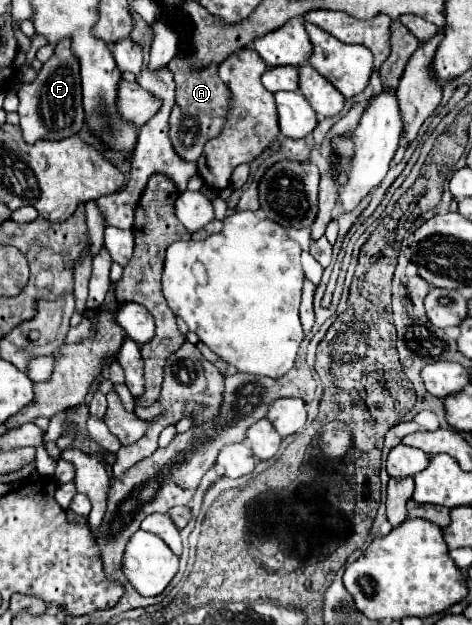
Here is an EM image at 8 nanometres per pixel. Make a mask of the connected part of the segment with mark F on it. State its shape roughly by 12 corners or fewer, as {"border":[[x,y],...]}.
{"border":[[60,41],[18,89],[26,143],[84,125],[78,61]]}

